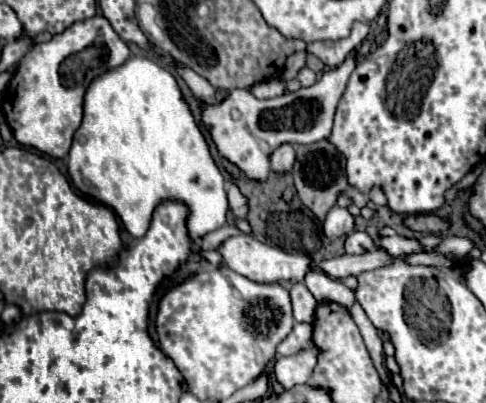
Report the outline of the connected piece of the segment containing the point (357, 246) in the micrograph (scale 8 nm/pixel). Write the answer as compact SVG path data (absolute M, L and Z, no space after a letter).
M354 231L346 237L346 253L366 253L366 251L372 251L374 249L374 239L368 235L368 233L360 233L360 231Z

